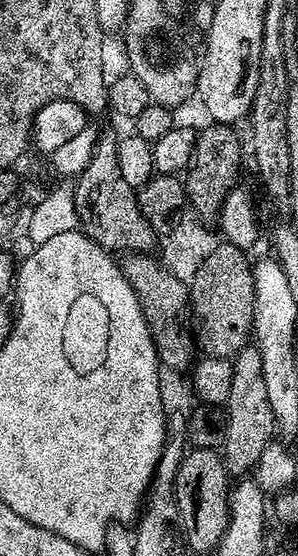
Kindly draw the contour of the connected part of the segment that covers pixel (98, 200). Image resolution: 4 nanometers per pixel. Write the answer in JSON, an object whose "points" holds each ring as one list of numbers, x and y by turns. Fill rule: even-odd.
{"points":[[103,132,91,161,76,177,78,185,75,184,73,190,80,229,103,249,115,254,150,253,156,230,150,226,148,219,144,219,138,194,132,187,128,187,128,182,120,171,120,163,116,160,119,140,119,134]]}

